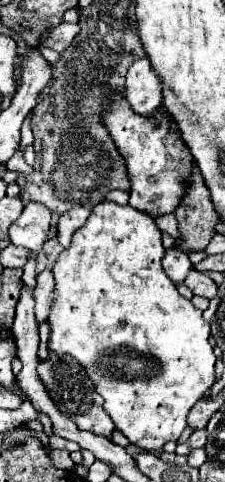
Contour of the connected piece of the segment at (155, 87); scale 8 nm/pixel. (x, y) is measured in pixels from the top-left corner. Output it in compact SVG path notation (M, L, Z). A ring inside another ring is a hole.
M137 59L129 65L125 95L135 113L151 115L163 103L163 81L159 73L151 67L149 59Z

